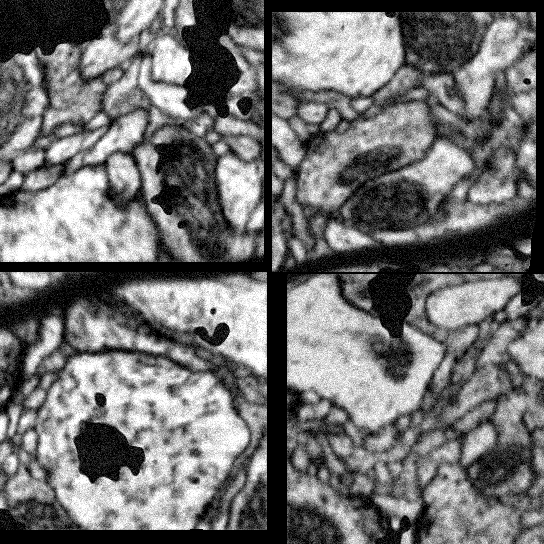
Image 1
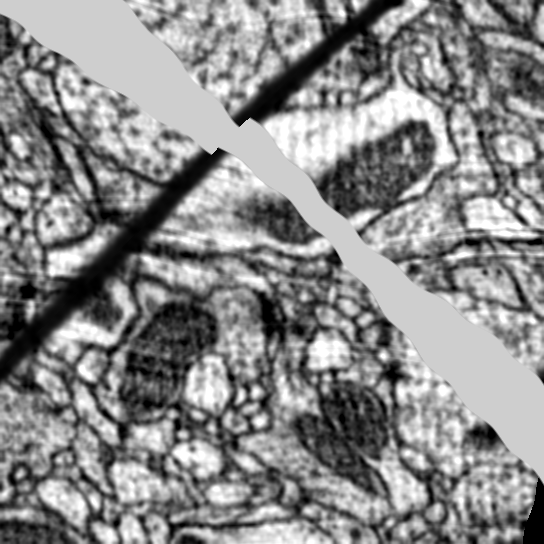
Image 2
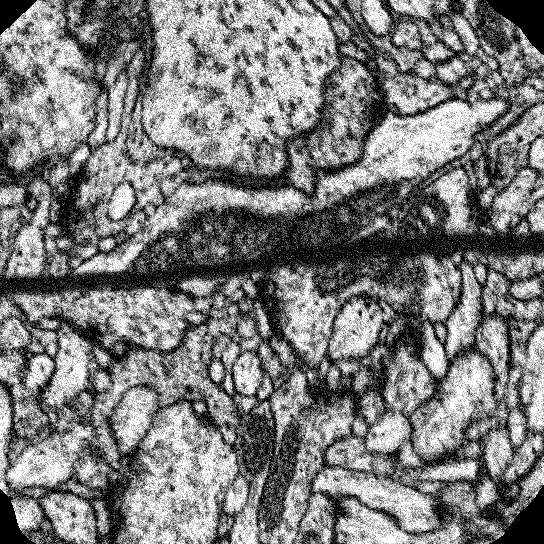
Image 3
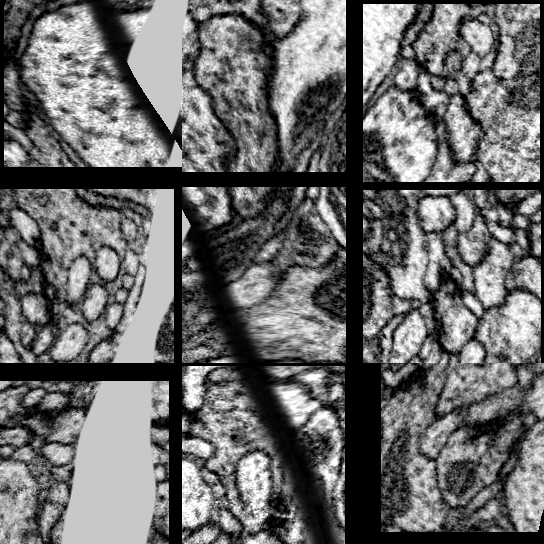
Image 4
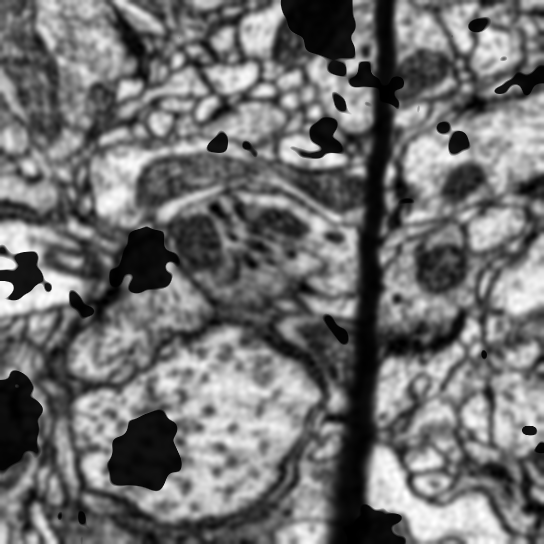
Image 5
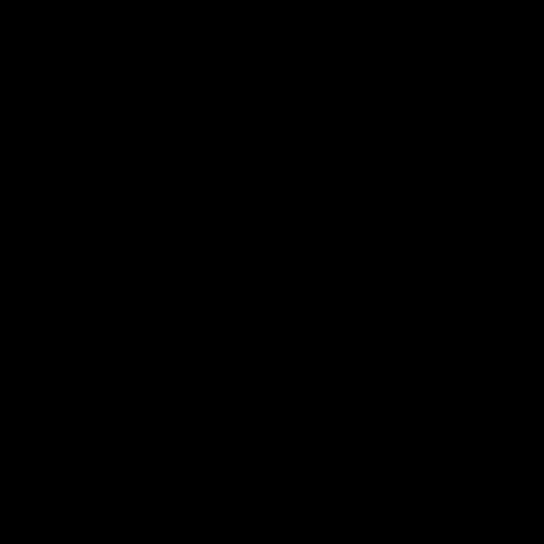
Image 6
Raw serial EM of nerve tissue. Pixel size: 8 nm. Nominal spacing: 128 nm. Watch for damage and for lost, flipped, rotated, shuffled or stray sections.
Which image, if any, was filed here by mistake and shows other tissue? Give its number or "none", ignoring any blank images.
none

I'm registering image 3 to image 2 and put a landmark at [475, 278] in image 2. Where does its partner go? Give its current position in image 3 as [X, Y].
[142, 393]

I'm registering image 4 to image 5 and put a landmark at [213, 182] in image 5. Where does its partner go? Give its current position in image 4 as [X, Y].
[381, 268]

